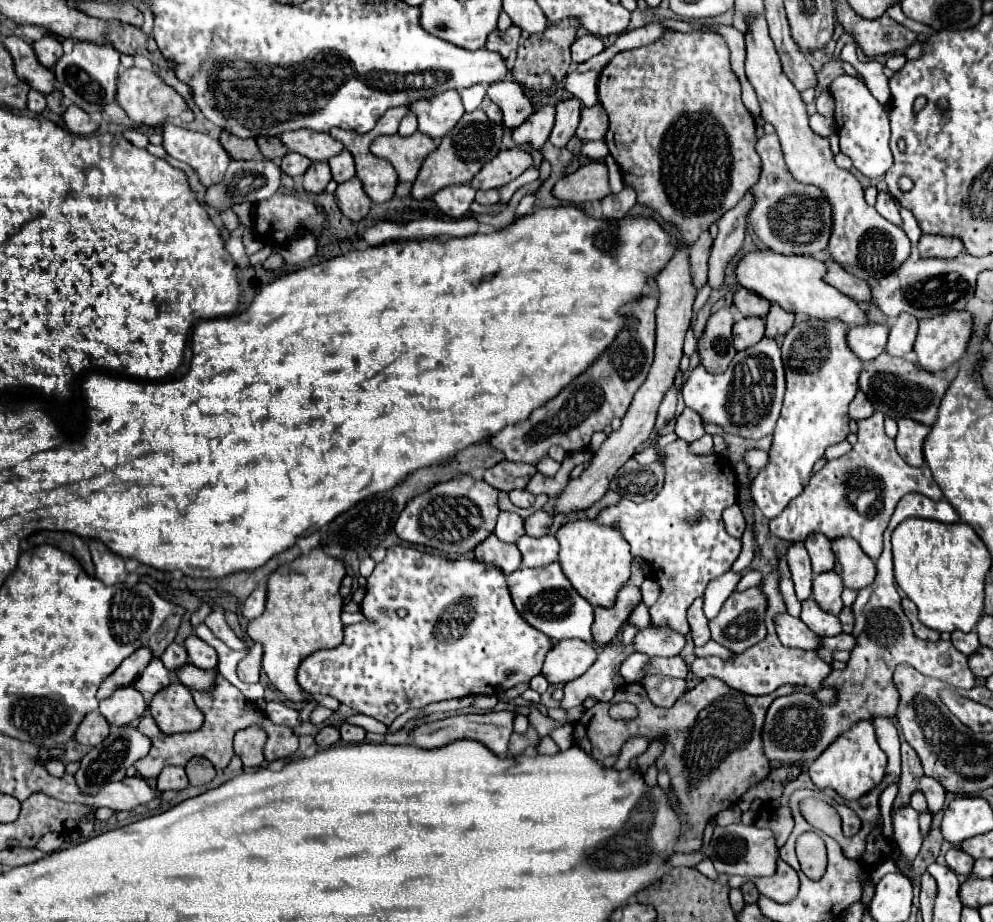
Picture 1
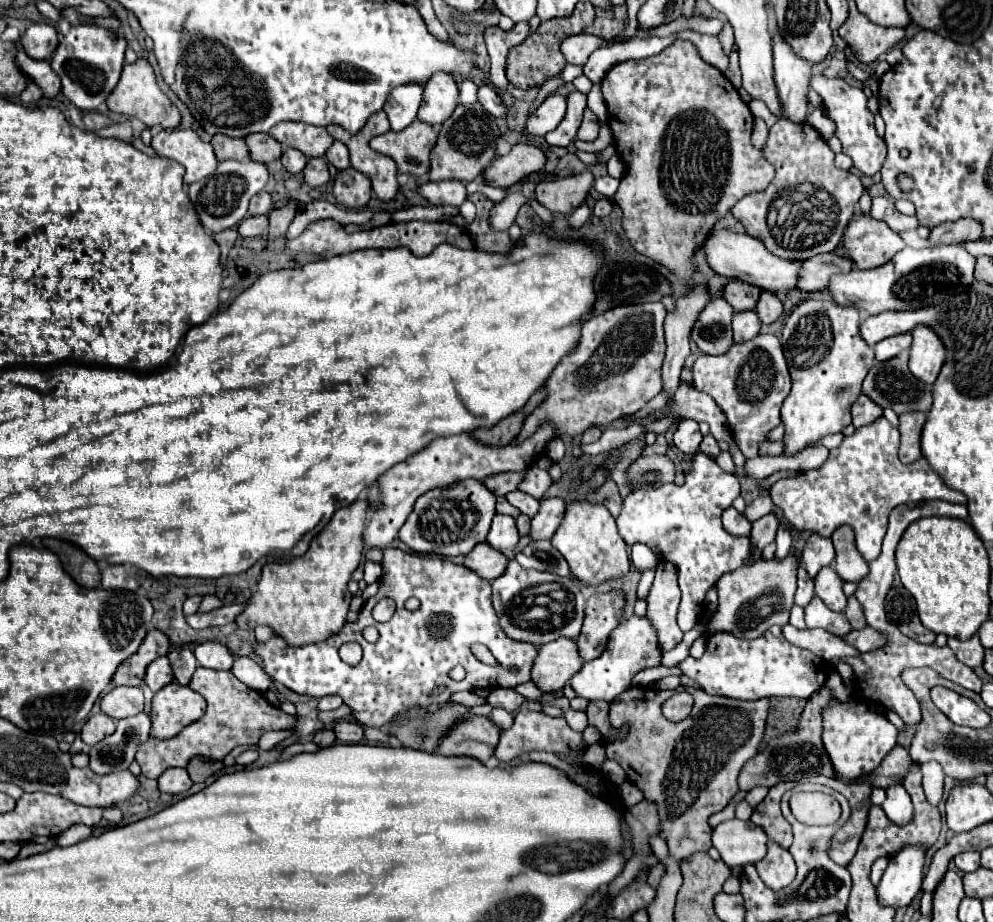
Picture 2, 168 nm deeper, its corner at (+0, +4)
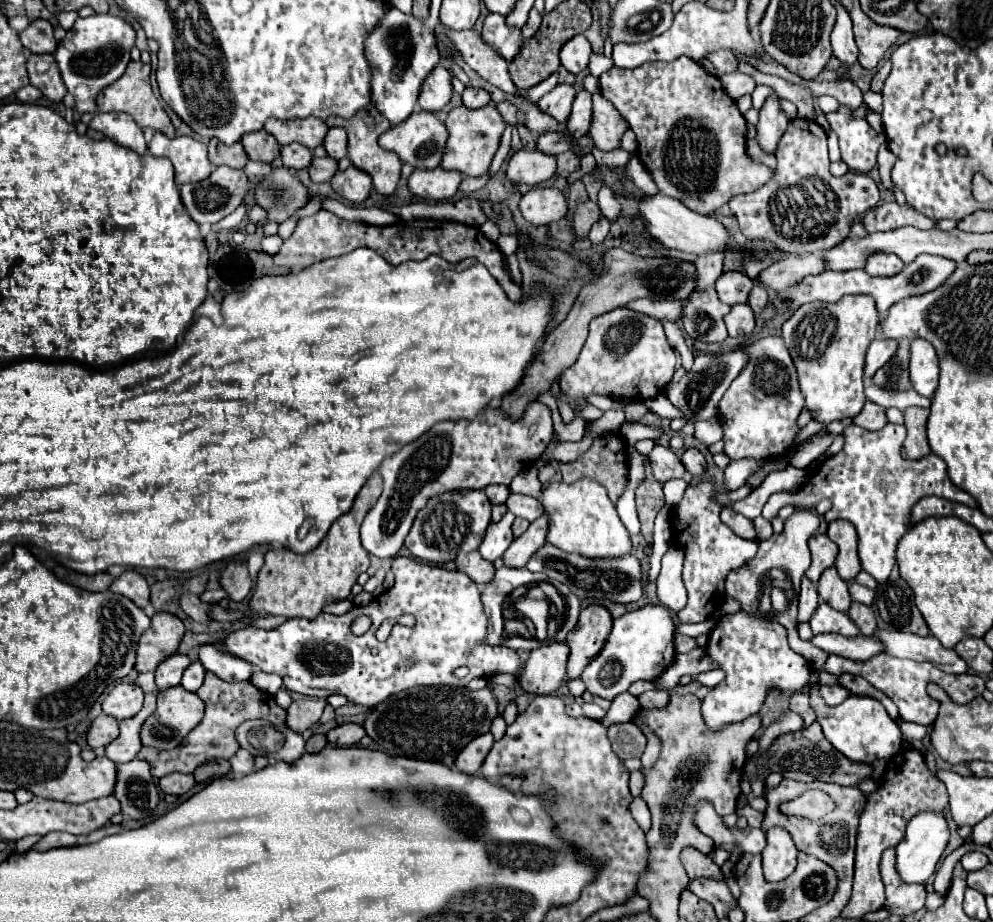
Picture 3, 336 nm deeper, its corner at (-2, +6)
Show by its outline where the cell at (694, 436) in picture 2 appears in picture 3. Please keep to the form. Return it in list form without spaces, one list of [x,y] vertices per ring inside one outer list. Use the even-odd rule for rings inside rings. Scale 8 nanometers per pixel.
[[[685,449],[683,457],[681,457],[685,469],[693,475],[693,477],[701,477],[707,469],[707,463],[703,459],[703,455],[697,451],[697,449]]]

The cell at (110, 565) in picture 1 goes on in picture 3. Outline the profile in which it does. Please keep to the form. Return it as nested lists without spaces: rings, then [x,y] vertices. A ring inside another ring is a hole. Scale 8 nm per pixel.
[[[127,569],[121,577],[117,577],[109,589],[113,593],[119,593],[119,595],[135,601],[135,605],[139,605],[141,609],[149,607],[149,585],[147,585],[145,577],[133,569]]]

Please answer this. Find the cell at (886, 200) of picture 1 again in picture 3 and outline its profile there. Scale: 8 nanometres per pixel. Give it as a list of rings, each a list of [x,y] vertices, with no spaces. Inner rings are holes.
[[[893,201],[893,203],[883,203],[875,209],[871,209],[863,217],[863,225],[865,225],[867,233],[875,233],[875,231],[899,229],[899,227],[905,227],[905,225],[913,225],[917,229],[931,229],[931,227],[937,225],[937,221],[923,217],[923,213],[915,211],[907,203],[899,205],[897,201]]]

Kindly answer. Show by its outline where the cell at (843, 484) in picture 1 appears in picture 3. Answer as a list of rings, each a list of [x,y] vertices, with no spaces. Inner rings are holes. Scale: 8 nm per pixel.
[[[851,423],[849,427],[845,427],[843,437],[843,449],[823,461],[813,473],[809,473],[809,479],[799,493],[789,495],[783,491],[771,495],[771,499],[763,507],[763,517],[773,519],[777,511],[787,503],[811,509],[821,499],[831,499],[833,509],[825,513],[825,519],[847,519],[855,525],[859,533],[859,559],[863,563],[863,571],[867,571],[877,583],[885,583],[895,565],[897,543],[909,531],[911,509],[921,497],[945,497],[969,507],[977,507],[977,501],[967,491],[951,483],[947,475],[947,465],[939,455],[931,453],[929,457],[919,461],[909,461],[901,455],[905,425],[887,423],[881,431],[867,431]]]

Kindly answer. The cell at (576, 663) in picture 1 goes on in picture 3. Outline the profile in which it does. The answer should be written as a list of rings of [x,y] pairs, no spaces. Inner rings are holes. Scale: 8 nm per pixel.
[[[549,643],[529,653],[517,681],[525,693],[551,695],[565,681],[569,647],[565,643]]]

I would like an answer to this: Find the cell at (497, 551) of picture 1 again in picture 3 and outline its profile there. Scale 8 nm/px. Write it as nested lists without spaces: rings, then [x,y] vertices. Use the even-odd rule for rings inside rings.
[[[477,551],[471,553],[459,553],[459,557],[455,559],[457,571],[463,571],[467,577],[471,577],[471,581],[475,581],[477,585],[485,585],[493,579],[495,575],[495,567],[493,563],[485,561],[483,557],[479,557]]]

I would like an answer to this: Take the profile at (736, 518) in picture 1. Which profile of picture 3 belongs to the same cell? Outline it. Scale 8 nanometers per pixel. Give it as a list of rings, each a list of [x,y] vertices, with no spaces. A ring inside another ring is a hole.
[[[725,507],[721,511],[721,521],[733,529],[733,533],[737,533],[739,537],[743,539],[749,539],[749,541],[757,541],[757,533],[755,533],[755,527],[753,527],[753,521],[743,517],[741,513],[733,511],[731,507]]]

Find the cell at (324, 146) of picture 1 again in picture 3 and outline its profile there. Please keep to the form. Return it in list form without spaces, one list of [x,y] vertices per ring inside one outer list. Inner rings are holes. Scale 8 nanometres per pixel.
[[[307,117],[307,119],[299,119],[299,121],[279,121],[279,119],[267,119],[263,129],[271,135],[275,135],[275,139],[281,145],[289,145],[289,143],[301,143],[309,149],[315,149],[317,145],[323,143],[329,127],[325,121],[319,121],[315,117]]]

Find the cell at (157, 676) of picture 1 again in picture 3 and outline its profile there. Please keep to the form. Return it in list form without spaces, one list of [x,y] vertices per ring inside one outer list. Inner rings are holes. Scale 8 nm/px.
[[[171,655],[167,657],[155,671],[155,683],[159,691],[165,691],[167,687],[175,687],[181,683],[183,671],[191,665],[191,659],[187,655]]]

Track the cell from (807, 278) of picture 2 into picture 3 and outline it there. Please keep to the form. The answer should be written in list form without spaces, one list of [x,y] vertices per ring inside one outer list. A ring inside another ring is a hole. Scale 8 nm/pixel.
[[[811,253],[807,257],[783,257],[765,271],[757,275],[757,281],[773,291],[783,291],[787,287],[793,287],[807,275],[817,275],[825,271],[823,257],[817,253]]]

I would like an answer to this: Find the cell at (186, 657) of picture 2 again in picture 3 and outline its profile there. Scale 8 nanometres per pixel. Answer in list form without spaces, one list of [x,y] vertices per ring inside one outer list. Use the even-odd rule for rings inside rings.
[[[193,661],[193,663],[189,665],[189,669],[183,673],[181,685],[183,685],[187,691],[195,693],[195,691],[203,685],[203,677],[205,677],[205,669],[203,669],[203,665],[201,665],[199,661]]]

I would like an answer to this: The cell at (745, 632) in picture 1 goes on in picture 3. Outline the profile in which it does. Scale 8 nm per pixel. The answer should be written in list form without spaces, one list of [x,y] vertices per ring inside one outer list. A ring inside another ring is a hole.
[[[797,509],[785,521],[785,529],[779,535],[773,535],[771,539],[761,541],[755,559],[749,561],[747,565],[743,565],[741,569],[731,571],[727,575],[727,581],[725,581],[727,595],[735,597],[741,603],[743,611],[747,611],[751,615],[757,615],[757,617],[763,617],[763,619],[769,619],[769,621],[781,623],[789,631],[789,645],[791,645],[791,649],[795,653],[807,657],[807,661],[811,661],[811,665],[815,669],[819,669],[819,667],[825,665],[827,653],[823,653],[823,649],[819,649],[819,647],[815,647],[815,645],[805,643],[805,641],[799,639],[799,635],[797,635],[797,597],[799,597],[801,579],[803,579],[807,567],[811,565],[811,555],[809,555],[807,539],[817,531],[817,527],[819,527],[819,517],[813,511]],[[773,587],[781,589],[783,595],[787,597],[787,609],[781,611],[781,613],[775,611],[769,605],[769,593],[771,593]]]

